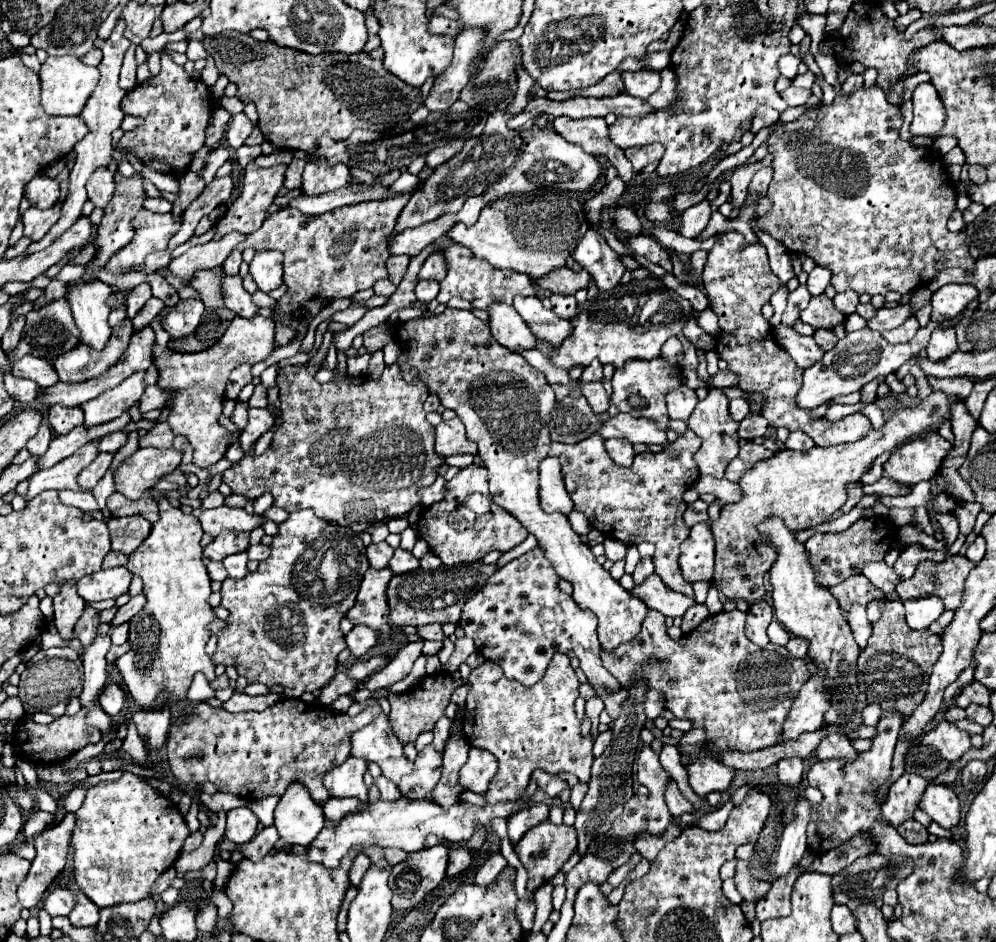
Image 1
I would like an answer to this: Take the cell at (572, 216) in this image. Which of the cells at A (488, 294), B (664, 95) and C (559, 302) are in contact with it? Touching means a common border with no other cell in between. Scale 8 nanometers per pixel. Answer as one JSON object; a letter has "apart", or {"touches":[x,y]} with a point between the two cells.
{"A":{"touches":[490,263]},"B":"apart","C":"apart"}

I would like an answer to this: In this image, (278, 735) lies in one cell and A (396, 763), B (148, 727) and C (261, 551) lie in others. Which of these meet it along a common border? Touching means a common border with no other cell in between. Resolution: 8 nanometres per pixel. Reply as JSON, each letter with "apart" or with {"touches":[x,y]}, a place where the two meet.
{"A":{"touches":[359,728]},"B":{"touches":[167,735]},"C":"apart"}

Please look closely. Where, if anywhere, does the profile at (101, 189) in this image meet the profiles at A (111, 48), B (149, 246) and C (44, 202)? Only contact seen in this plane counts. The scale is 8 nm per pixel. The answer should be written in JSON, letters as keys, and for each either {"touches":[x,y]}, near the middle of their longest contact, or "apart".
{"A":{"touches":[90,178]},"B":"apart","C":"apart"}

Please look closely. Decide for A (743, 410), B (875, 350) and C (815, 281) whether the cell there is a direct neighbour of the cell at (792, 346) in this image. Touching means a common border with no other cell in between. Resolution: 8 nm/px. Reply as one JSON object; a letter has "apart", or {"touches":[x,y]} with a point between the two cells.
{"A":"apart","B":{"touches":[814,361]},"C":"apart"}

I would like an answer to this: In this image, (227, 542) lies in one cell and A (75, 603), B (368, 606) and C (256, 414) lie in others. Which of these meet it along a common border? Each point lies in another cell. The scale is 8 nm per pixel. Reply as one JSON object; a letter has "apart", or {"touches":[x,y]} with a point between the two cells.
{"A":"apart","B":"apart","C":"apart"}

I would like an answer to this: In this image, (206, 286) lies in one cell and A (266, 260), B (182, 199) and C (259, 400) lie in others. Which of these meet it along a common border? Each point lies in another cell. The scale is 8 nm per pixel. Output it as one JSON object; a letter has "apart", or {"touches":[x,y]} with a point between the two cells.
{"A":"apart","B":"apart","C":"apart"}

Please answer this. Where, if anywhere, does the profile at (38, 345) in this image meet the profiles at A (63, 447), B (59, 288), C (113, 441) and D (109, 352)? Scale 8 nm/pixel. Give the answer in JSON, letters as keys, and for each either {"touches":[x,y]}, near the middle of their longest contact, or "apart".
{"A":"apart","B":{"touches":[49,303]},"C":"apart","D":{"touches":[67,351]}}

